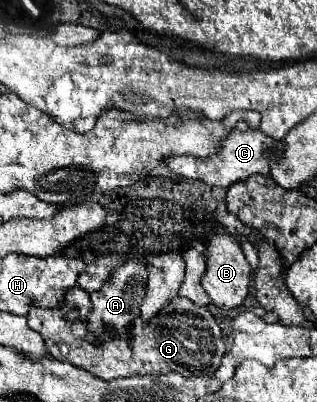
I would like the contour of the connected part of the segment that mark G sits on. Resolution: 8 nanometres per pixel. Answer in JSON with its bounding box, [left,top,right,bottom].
[28,286,224,380]

